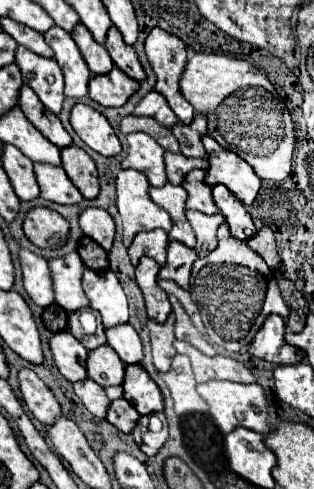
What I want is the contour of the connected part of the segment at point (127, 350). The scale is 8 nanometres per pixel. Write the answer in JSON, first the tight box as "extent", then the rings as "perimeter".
{"extent":[107,323,143,365],"perimeter":[[[125,323],[121,327],[107,329],[107,343],[117,351],[117,355],[127,365],[135,365],[143,361],[143,345],[137,331]]]}

